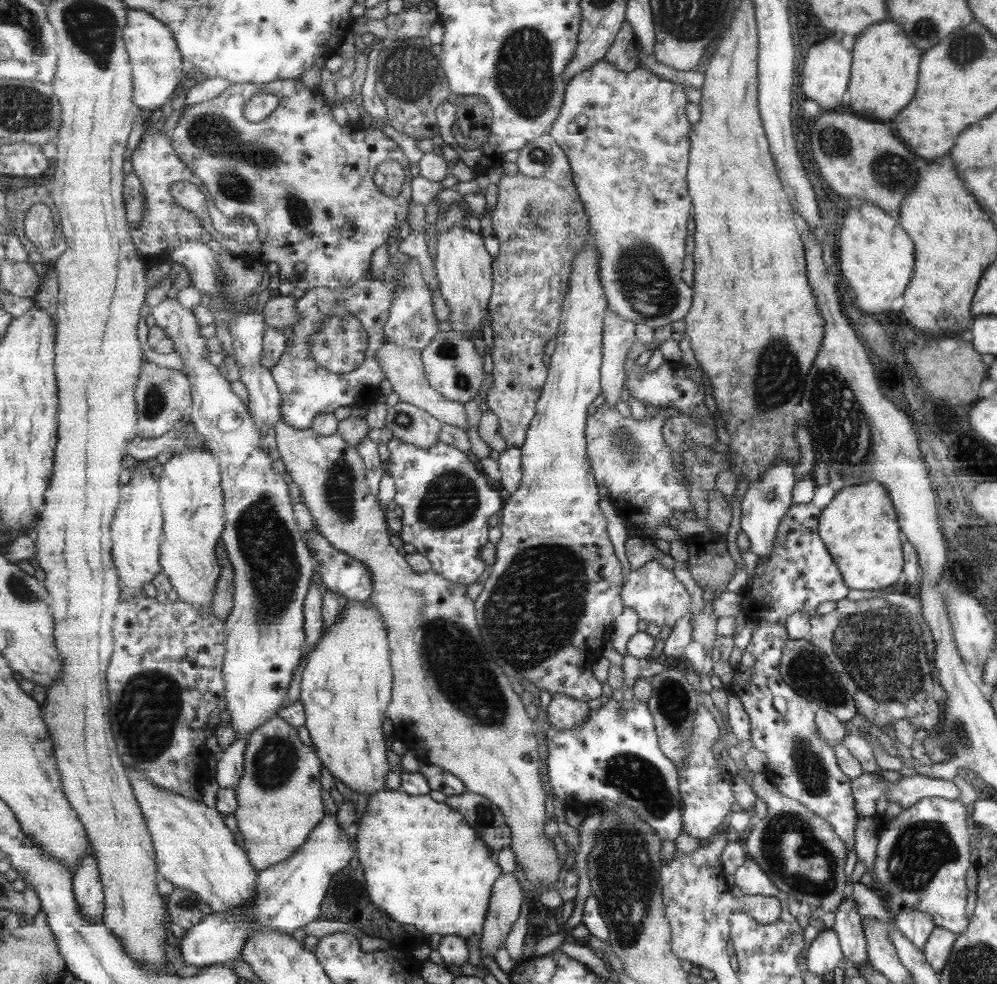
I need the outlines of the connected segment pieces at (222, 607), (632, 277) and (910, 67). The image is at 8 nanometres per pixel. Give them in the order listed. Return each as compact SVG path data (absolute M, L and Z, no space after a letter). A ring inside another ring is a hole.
M222 541L218 544L216 551L219 564L222 564L222 578L219 579L218 594L213 601L213 614L225 621L234 608L236 570Z
M597 60L591 64L589 70L577 73L569 82L566 90L566 99L562 106L562 115L554 123L549 135L567 154L574 172L574 183L578 193L582 197L586 207L586 213L590 216L590 235L594 245L598 248L599 284L605 292L606 310L616 314L623 320L630 320L633 324L646 324L649 328L657 328L664 324L670 324L675 320L681 320L687 310L691 308L691 288L681 282L681 270L683 262L683 246L685 246L685 226L689 218L689 196L685 188L685 168L688 165L689 132L691 126L687 121L685 105L688 100L683 92L684 86L674 81L663 80L651 71L638 67L636 70L621 72L613 68L605 60Z
M881 22L865 28L861 36L849 40L853 59L851 61L850 83L847 84L847 100L853 114L867 120L889 120L899 112L915 92L919 50L903 34L901 26Z

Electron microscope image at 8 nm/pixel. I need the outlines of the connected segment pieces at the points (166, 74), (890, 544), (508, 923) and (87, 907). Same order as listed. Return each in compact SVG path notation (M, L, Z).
M131 9L124 36L127 52L134 70L134 101L143 110L160 110L161 106L174 97L177 88L185 82L183 71L187 71L178 40L171 28L149 12Z
M875 480L841 488L819 515L818 536L849 590L888 588L901 574L901 542L895 512L883 486Z
M502 875L495 883L490 912L486 920L480 953L494 957L506 946L509 933L519 920L524 906L523 888L515 875Z
M90 848L86 858L78 864L74 875L74 893L79 903L80 913L89 922L104 918L106 894L100 878L94 849Z

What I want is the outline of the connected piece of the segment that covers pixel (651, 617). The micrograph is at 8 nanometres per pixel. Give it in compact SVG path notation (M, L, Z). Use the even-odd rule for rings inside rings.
M654 560L645 562L641 568L631 571L622 590L623 604L635 612L639 620L655 626L672 627L690 612L691 600L685 586L675 578L672 571Z

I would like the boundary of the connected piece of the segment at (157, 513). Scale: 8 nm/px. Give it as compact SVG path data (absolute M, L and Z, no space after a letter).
M145 462L133 468L133 481L121 488L122 500L112 525L114 563L118 568L122 587L122 600L129 601L142 594L145 584L151 584L164 568L162 548L164 534L164 513L162 510L161 486L153 478Z

